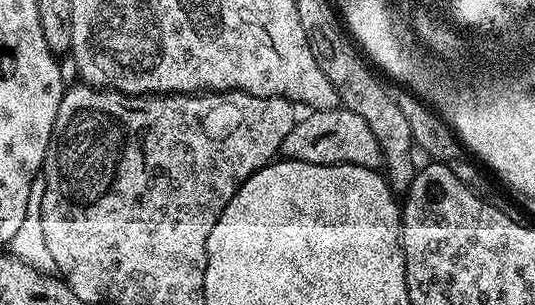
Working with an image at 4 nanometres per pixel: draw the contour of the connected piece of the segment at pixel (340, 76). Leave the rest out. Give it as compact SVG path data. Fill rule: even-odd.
M364 59L360 64L321 64L319 70L323 70L323 74L327 74L327 78L335 86L337 99L343 107L359 114L365 119L367 126L371 126L371 134L375 134L375 138L379 140L383 168L390 185L397 190L408 189L415 175L413 156L409 151L414 151L415 145L407 119L395 106L390 90L388 92L373 77L374 69Z

